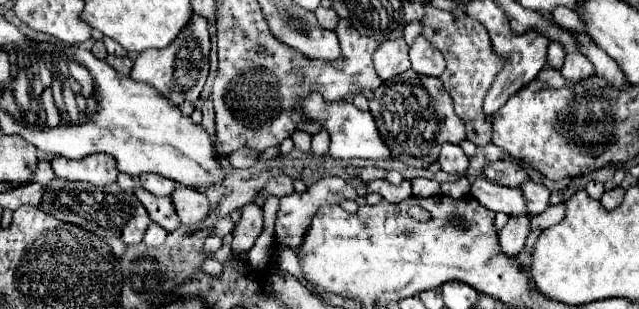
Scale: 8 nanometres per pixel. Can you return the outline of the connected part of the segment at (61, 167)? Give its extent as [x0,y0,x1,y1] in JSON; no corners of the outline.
[51,154,119,186]

